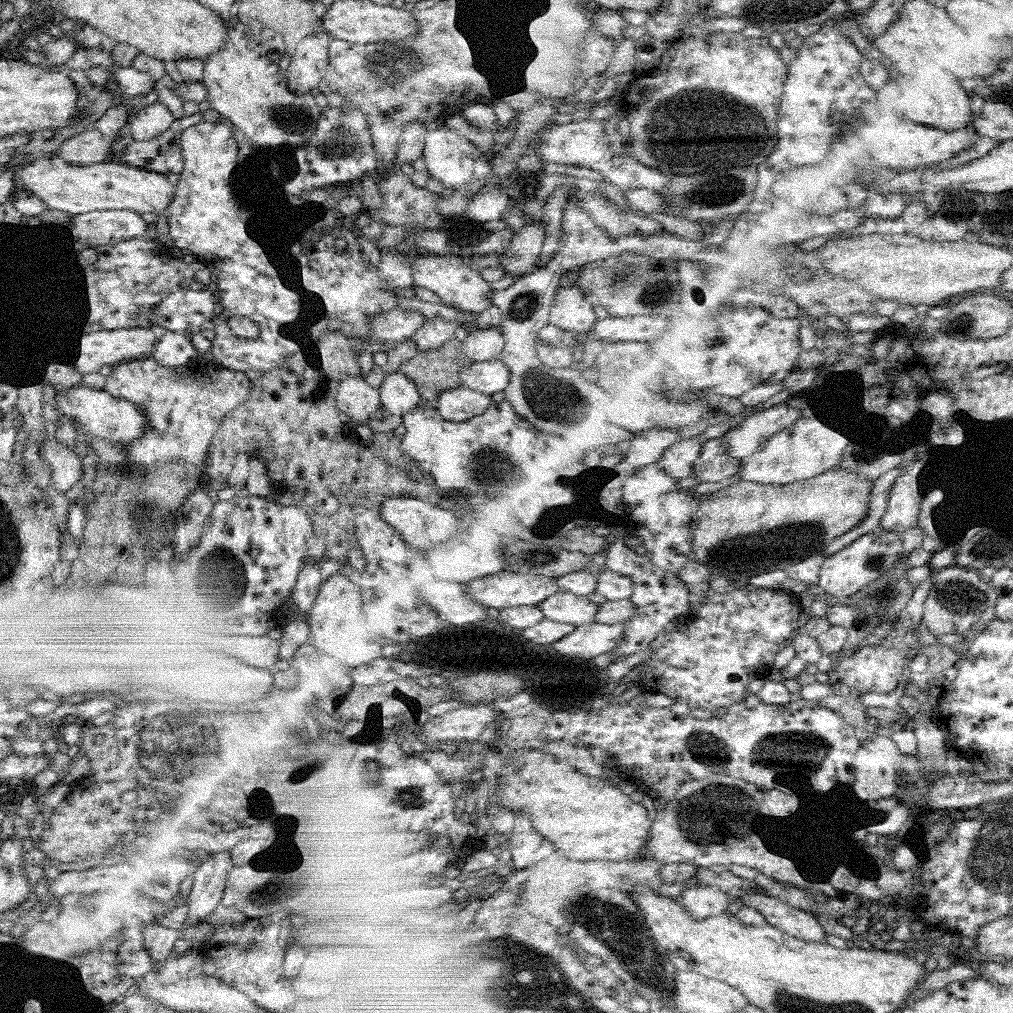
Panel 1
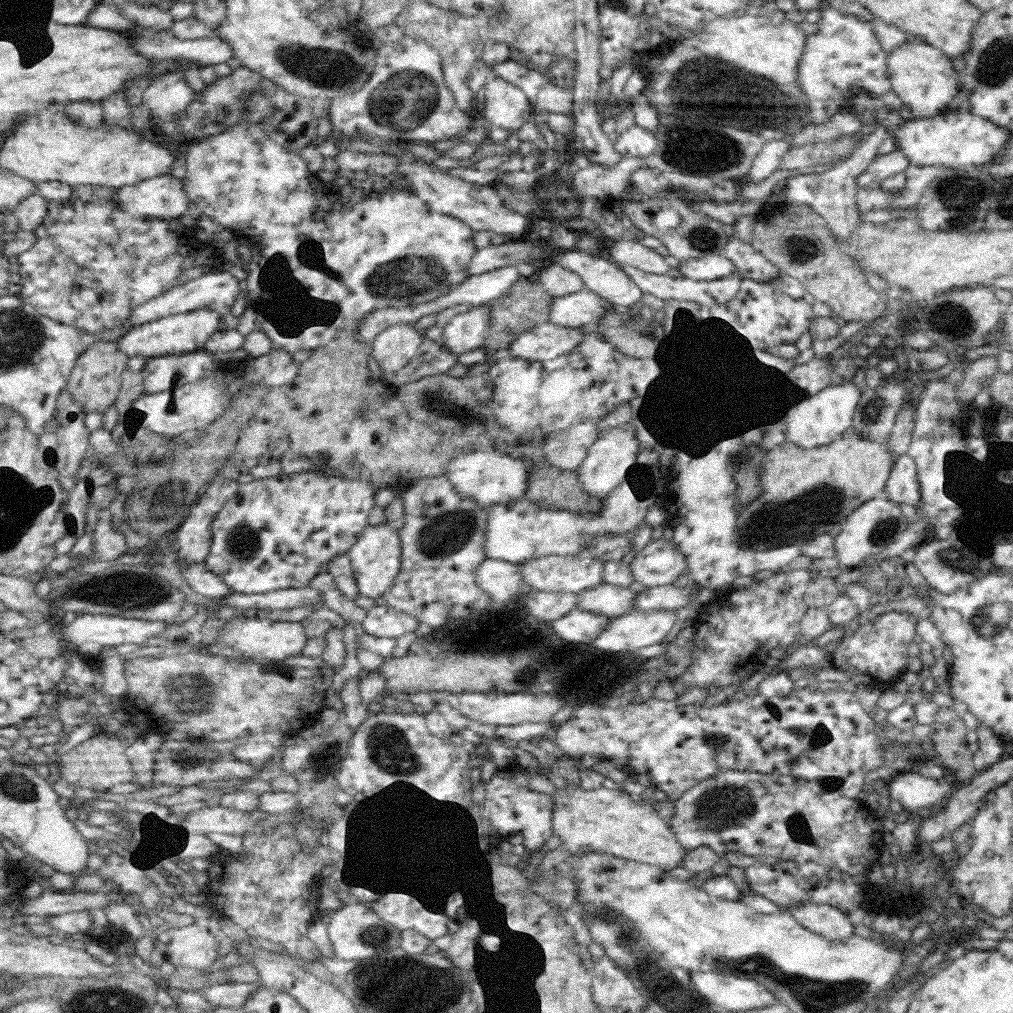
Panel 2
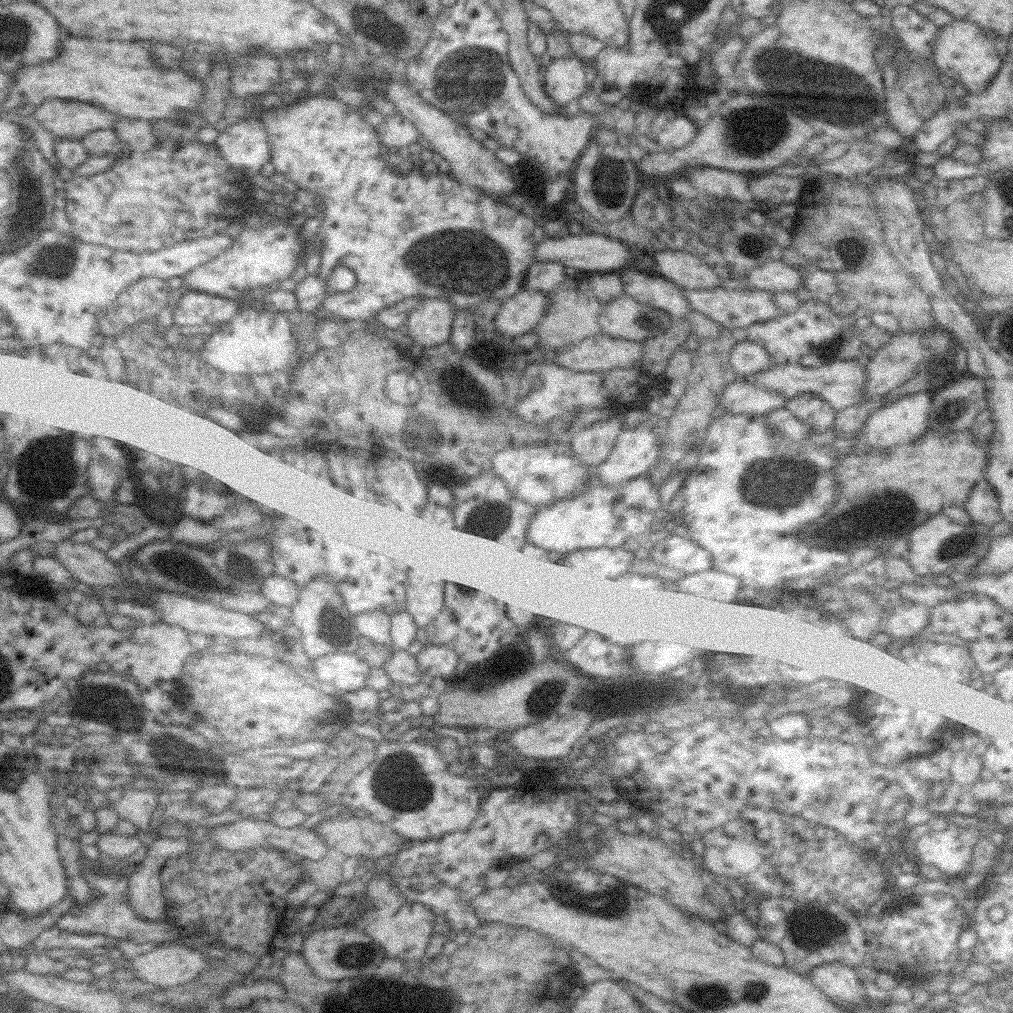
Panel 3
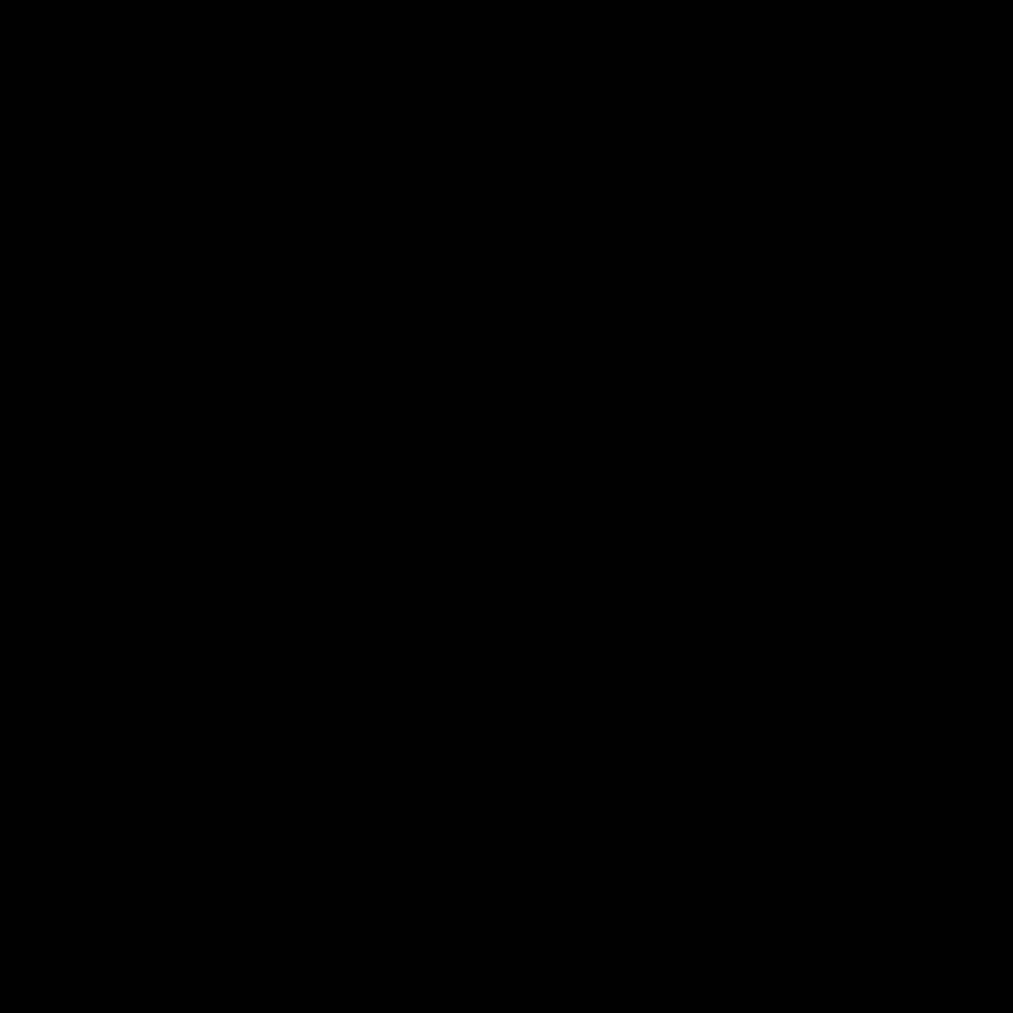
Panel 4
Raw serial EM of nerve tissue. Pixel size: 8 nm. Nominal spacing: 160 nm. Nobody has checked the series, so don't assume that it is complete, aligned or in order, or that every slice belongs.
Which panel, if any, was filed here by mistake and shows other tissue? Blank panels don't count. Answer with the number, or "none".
none

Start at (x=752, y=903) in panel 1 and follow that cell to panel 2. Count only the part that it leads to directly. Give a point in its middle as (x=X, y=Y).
(x=826, y=921)

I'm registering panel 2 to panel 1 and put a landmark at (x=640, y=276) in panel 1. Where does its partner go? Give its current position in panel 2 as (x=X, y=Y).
(x=681, y=224)

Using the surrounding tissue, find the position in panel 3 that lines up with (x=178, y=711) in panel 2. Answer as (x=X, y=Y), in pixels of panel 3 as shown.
(x=204, y=717)

